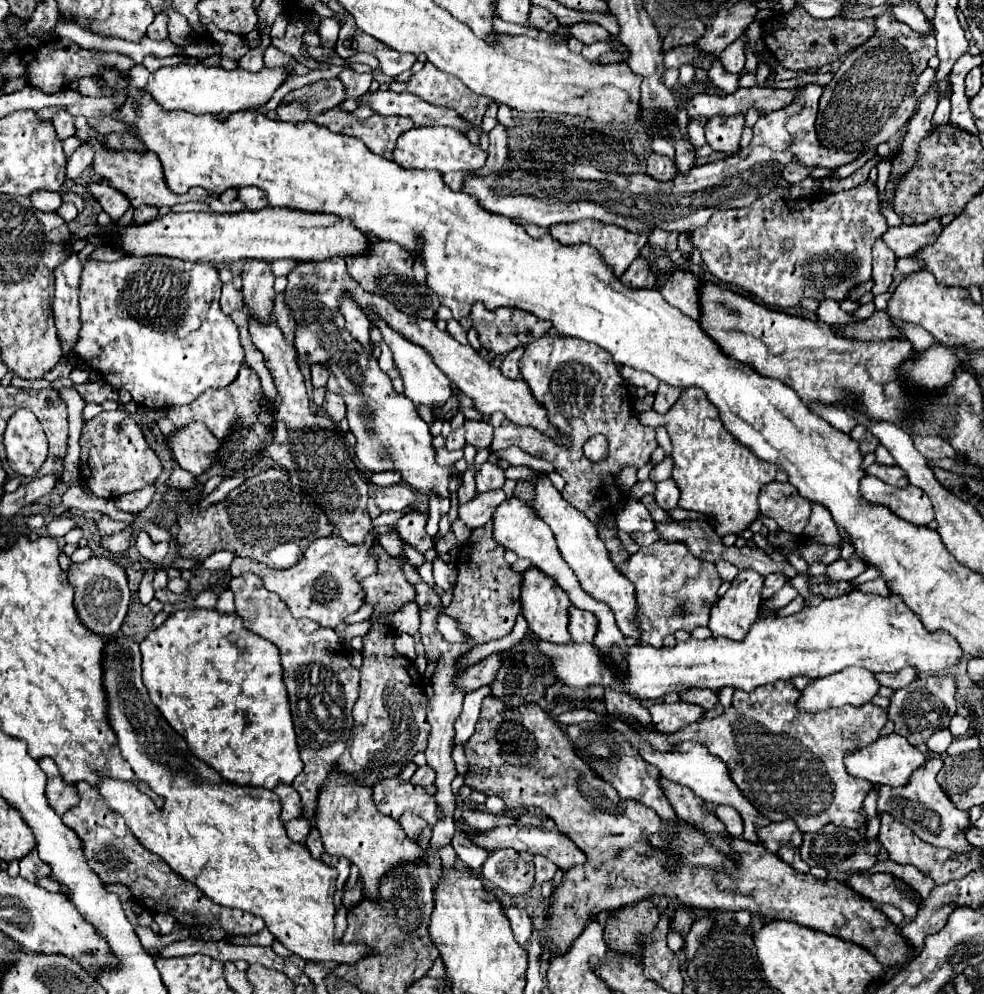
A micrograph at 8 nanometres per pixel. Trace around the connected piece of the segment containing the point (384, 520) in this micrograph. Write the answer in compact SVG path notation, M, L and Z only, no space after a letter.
M412 506L404 508L398 512L382 512L377 518L372 520L372 526L378 527L382 525L395 526L397 521L404 516L406 513L413 510Z

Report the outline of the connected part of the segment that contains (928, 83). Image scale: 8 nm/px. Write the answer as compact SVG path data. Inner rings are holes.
M927 68L927 70L923 70L921 74L919 74L919 80L917 80L917 98L921 98L921 96L925 96L927 92L929 92L929 88L933 86L933 82L935 82L935 70L933 68Z

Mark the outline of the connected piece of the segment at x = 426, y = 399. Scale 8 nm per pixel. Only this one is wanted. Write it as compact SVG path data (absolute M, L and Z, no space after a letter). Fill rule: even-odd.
M379 324L377 326L383 334L383 342L391 348L393 352L393 362L403 378L403 386L405 386L405 396L413 402L413 404L425 404L429 408L433 406L443 406L449 398L451 398L451 390L449 390L449 380L447 376L435 366L435 362L431 360L431 354L421 348L419 344L411 344L411 340L403 340L403 336L399 336L399 332L395 332L393 328L387 328L387 324Z

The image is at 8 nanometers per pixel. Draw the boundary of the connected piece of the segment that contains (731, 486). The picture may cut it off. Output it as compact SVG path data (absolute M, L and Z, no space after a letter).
M687 388L683 390L683 396L677 400L677 404L662 416L652 417L652 410L647 412L636 413L636 417L643 425L654 428L664 426L669 432L673 452L671 458L675 462L673 466L673 480L677 482L681 490L679 498L679 508L683 510L695 510L707 518L715 518L715 532L719 536L727 534L741 534L747 530L759 516L759 506L757 506L757 494L759 490L775 480L777 468L771 462L759 460L747 446L741 446L725 428L723 422L719 420L719 410L707 400L705 392L699 388Z

